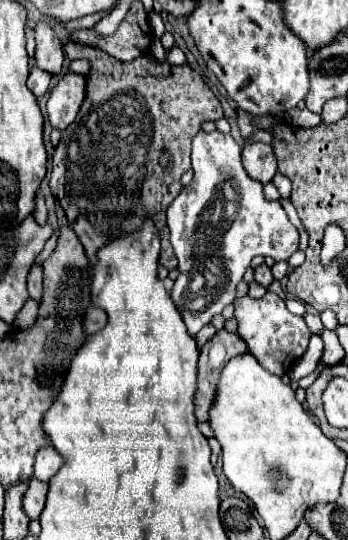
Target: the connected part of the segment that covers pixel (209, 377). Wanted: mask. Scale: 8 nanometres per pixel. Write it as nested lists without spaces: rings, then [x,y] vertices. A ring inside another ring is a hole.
[[[219,330],[203,348],[197,362],[197,394],[195,394],[195,418],[205,422],[213,396],[217,392],[217,376],[221,368],[235,356],[247,352],[245,342],[227,330]]]

